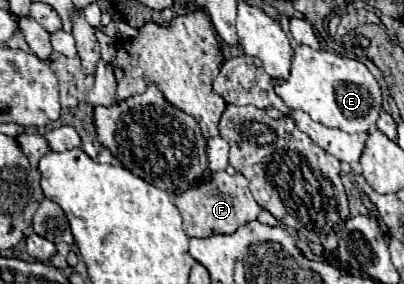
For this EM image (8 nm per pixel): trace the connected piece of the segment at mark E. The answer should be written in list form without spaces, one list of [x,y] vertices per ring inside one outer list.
[[[298,45],[294,49],[290,77],[276,85],[274,91],[286,107],[304,111],[314,121],[346,133],[368,133],[376,125],[382,107],[380,85],[362,61],[340,57],[322,49],[316,51],[308,45]]]

